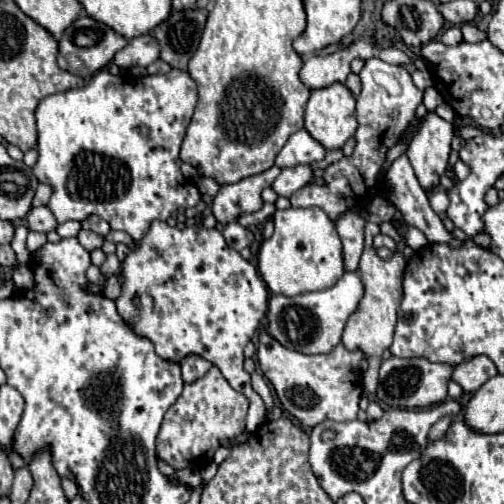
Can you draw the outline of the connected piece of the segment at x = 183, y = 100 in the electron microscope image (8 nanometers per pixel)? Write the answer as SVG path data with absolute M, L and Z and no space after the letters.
M102 69L102 71L94 73L92 79L84 87L70 89L70 91L56 93L56 95L50 95L50 97L42 99L42 103L36 109L38 161L32 167L32 171L34 171L34 175L36 175L36 179L40 183L46 183L46 185L52 187L52 197L48 201L48 209L54 213L54 217L58 219L58 223L66 223L70 219L84 221L90 215L98 215L98 217L106 219L112 229L126 231L138 243L138 239L142 239L142 235L146 235L146 227L150 227L152 221L166 221L170 217L170 213L176 211L176 209L180 209L180 207L196 207L202 201L202 193L180 171L180 165L182 165L182 161L180 161L180 145L182 145L186 127L188 127L188 123L192 119L196 101L198 101L196 83L192 81L192 77L188 73L178 71L178 69L172 69L168 75L146 75L146 77L140 77L140 79L128 79L128 77L112 75L110 71Z

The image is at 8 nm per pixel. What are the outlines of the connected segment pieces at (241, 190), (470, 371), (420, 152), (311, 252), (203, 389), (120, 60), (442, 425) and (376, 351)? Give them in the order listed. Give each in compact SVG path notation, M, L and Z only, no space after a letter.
M270 167L262 175L252 175L250 179L242 179L232 185L222 185L212 205L218 223L228 225L238 221L240 213L244 215L244 213L258 211L264 205L260 197L262 189L270 187L272 181L278 177L278 173L280 173L278 167Z
M476 355L474 359L468 359L466 363L454 365L452 379L454 379L466 393L474 393L474 391L478 391L490 377L494 377L496 373L498 373L498 369L494 367L494 363L492 363L490 359L486 359L486 355Z
M428 113L424 125L408 145L406 155L426 191L436 191L440 177L448 169L452 137L452 125L440 119L436 113Z
M318 207L276 211L274 235L262 243L258 253L258 271L272 293L288 297L332 287L344 273L342 241L334 223Z
M212 367L202 379L186 383L178 401L164 415L156 439L158 459L170 463L174 469L200 469L204 463L212 463L222 441L228 441L246 429L246 413L248 399L228 385L218 367Z
M142 35L130 39L130 43L114 55L114 63L122 69L130 67L148 67L160 57L160 47L158 41L152 35Z
M446 415L446 417L442 417L432 429L430 429L430 441L436 441L436 439L440 439L444 433L446 433L446 429L450 427L450 423L452 423L452 419L454 419L454 415Z
M366 221L364 225L364 251L360 257L360 269L358 275L364 283L364 297L362 303L358 303L354 315L350 315L346 327L344 327L344 335L342 335L342 343L348 351L362 351L370 363L370 367L364 371L364 389L368 395L374 395L376 391L376 383L378 383L378 367L382 361L382 353L392 345L392 337L394 337L394 325L396 325L396 311L398 305L402 301L402 277L404 277L404 269L406 269L406 259L402 255L402 249L405 248L406 242L401 240L392 255L392 259L382 259L376 251L376 247L372 245L374 237L380 233L378 225L372 221Z

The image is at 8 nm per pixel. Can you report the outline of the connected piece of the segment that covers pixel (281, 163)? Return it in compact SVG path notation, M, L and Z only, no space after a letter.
M306 129L294 133L288 143L282 147L282 151L276 157L276 165L280 169L286 167L296 167L296 165L310 165L314 161L322 161L324 159L326 149L310 137L310 133Z

